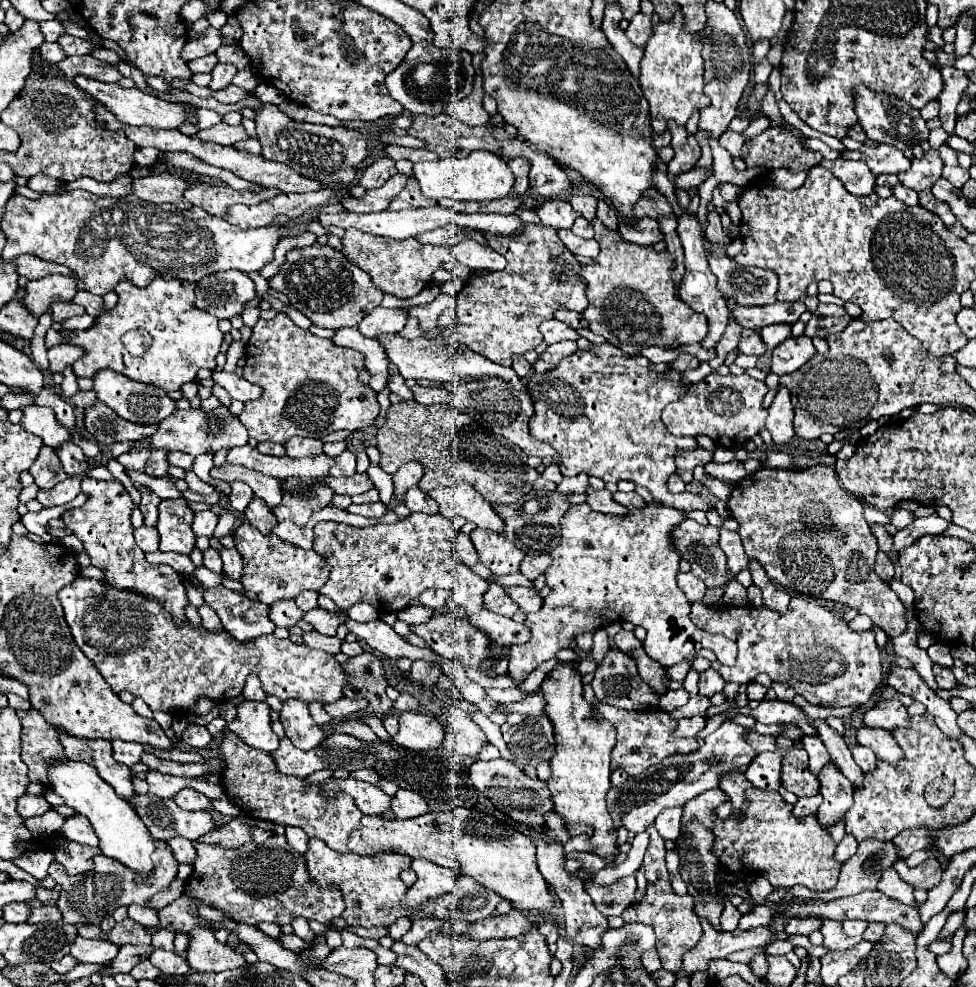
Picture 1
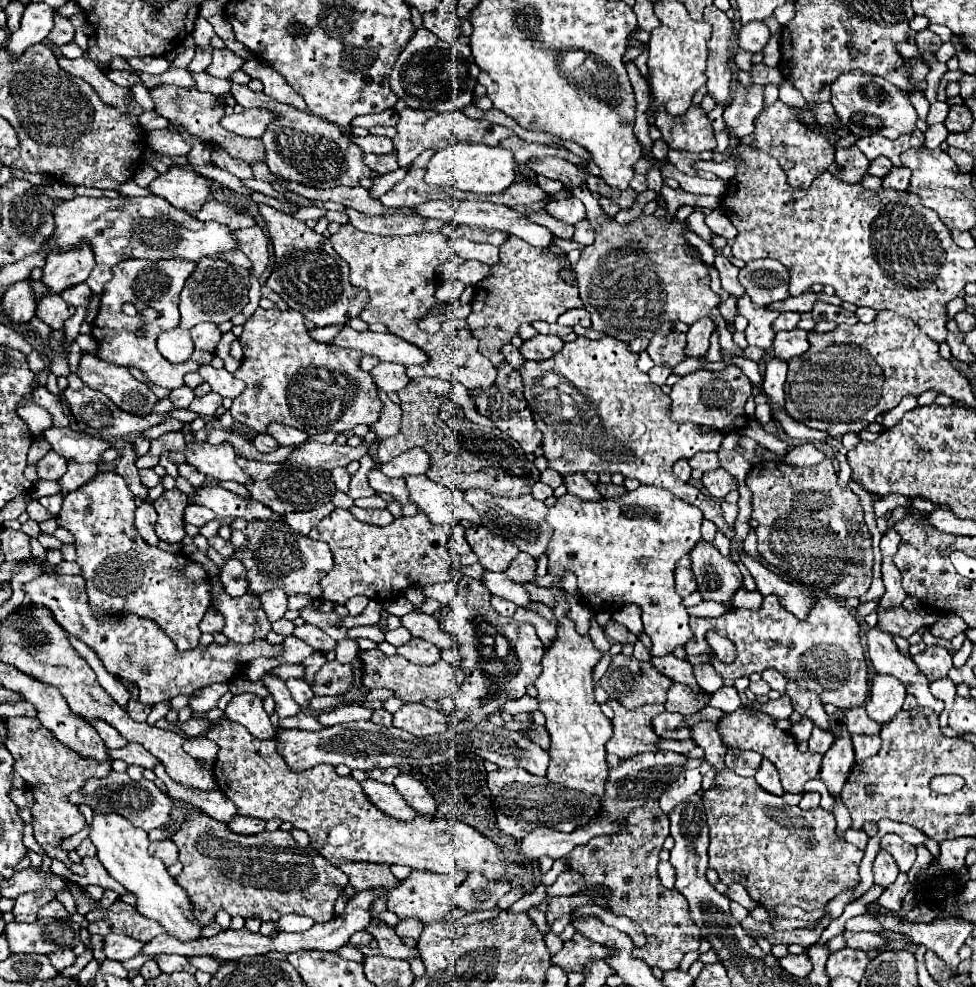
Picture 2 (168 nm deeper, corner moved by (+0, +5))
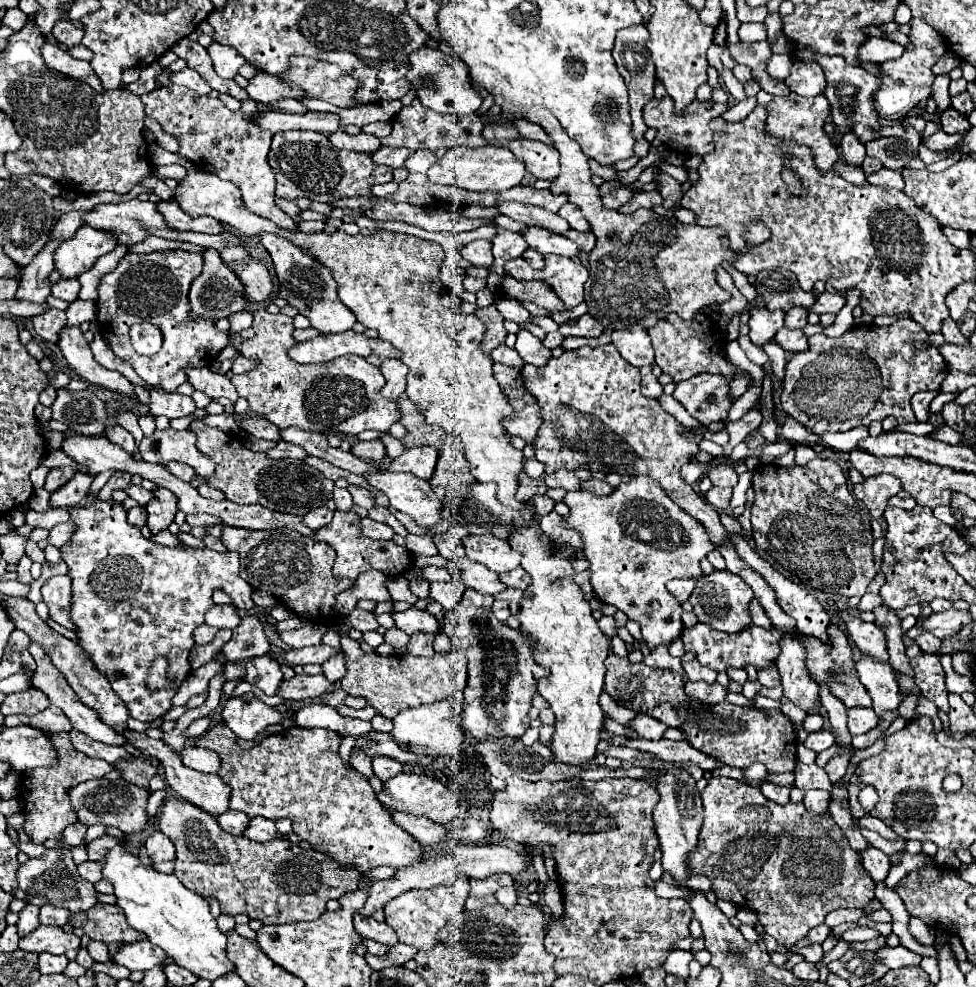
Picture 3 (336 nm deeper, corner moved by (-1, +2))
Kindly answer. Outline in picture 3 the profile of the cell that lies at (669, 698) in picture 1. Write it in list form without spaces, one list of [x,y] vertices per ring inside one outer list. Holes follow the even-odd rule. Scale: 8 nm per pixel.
[[[688,680],[686,682],[686,694],[692,696],[692,698],[700,698],[706,704],[718,704],[726,698],[728,690],[718,682],[706,684],[706,682],[690,682]]]

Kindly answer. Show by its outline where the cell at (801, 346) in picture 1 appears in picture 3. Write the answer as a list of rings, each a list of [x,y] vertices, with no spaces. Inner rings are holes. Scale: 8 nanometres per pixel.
[[[780,328],[778,332],[776,332],[776,342],[778,344],[782,344],[782,348],[786,350],[786,352],[802,352],[802,350],[806,350],[808,348],[808,338],[806,338],[806,334],[802,332],[802,330],[790,330],[790,328]]]

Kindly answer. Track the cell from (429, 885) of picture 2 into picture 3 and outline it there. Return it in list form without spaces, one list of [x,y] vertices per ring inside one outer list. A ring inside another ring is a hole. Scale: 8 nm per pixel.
[[[456,878],[454,882],[448,884],[440,884],[434,886],[430,890],[410,890],[404,892],[400,896],[396,896],[394,900],[390,900],[384,906],[384,914],[386,914],[386,924],[394,928],[398,942],[404,944],[412,944],[418,950],[430,950],[436,944],[436,934],[438,930],[444,928],[444,924],[456,914],[464,910],[464,902],[468,898],[470,892],[470,884],[468,878]]]

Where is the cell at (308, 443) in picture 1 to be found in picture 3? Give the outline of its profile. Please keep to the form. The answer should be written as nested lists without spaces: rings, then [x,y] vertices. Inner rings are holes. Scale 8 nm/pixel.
[[[246,414],[240,420],[240,426],[252,434],[254,438],[264,438],[264,440],[280,440],[278,438],[278,426],[270,424],[270,420],[262,420],[260,416],[254,414]]]

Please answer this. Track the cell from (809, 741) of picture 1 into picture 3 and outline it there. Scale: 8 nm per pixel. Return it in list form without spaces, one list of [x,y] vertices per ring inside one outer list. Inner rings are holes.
[[[820,730],[820,732],[808,734],[808,738],[806,738],[802,744],[818,754],[818,752],[822,752],[822,750],[828,750],[834,742],[836,742],[836,740],[834,740],[834,734],[832,734],[830,730]]]

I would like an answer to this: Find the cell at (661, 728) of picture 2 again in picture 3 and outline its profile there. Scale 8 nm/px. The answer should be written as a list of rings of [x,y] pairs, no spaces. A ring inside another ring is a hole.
[[[636,714],[634,720],[630,722],[630,730],[634,730],[640,738],[646,738],[646,740],[660,740],[662,734],[666,732],[666,724],[662,724],[660,720],[654,720],[650,716],[642,716],[642,714]]]

